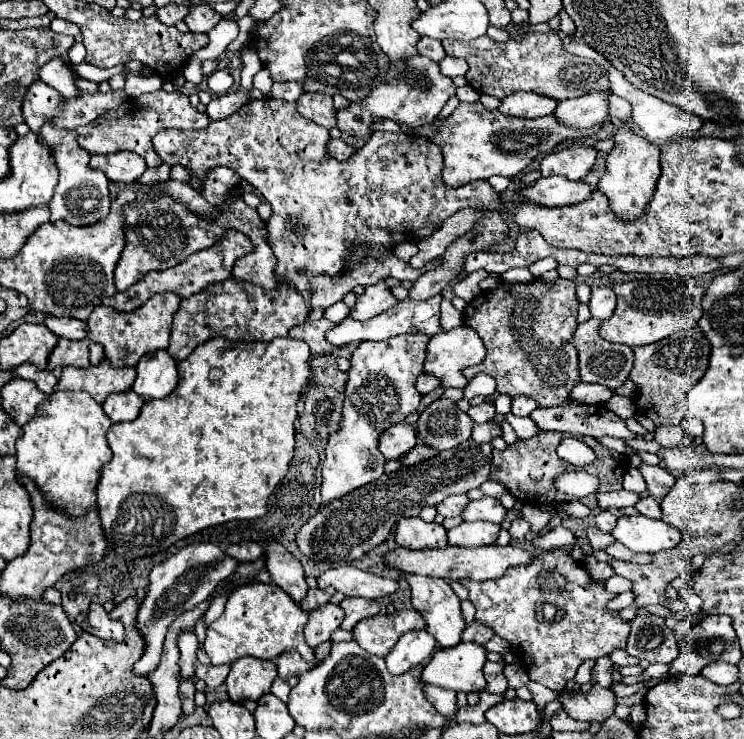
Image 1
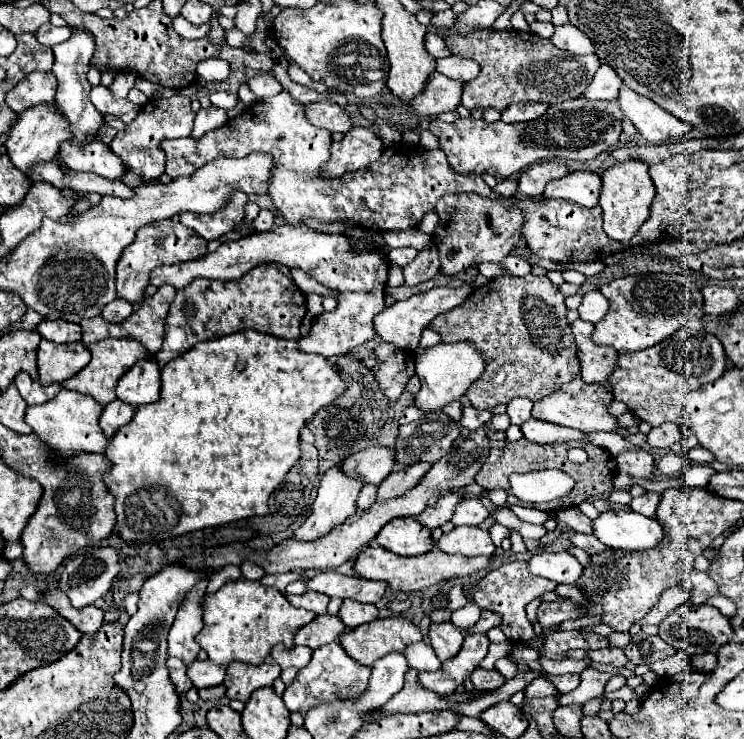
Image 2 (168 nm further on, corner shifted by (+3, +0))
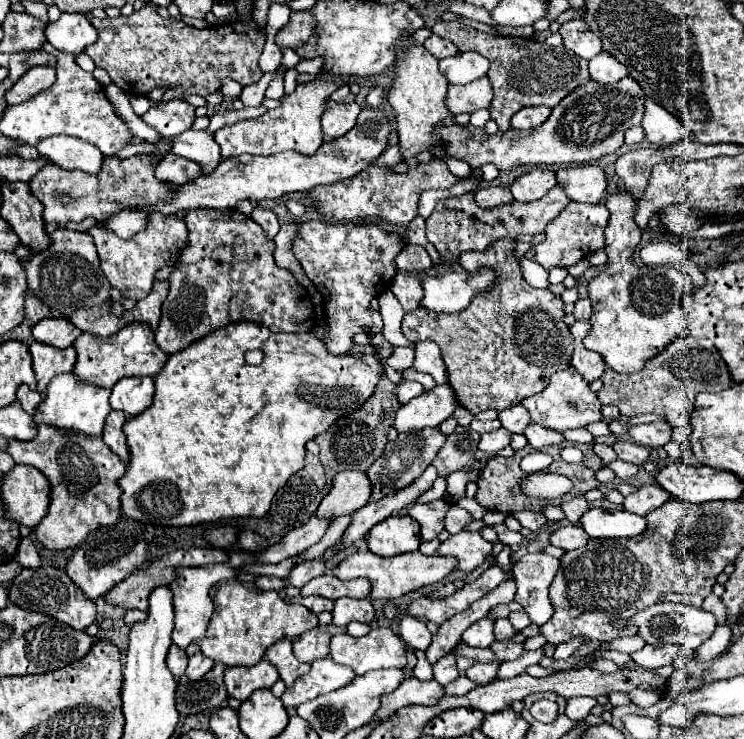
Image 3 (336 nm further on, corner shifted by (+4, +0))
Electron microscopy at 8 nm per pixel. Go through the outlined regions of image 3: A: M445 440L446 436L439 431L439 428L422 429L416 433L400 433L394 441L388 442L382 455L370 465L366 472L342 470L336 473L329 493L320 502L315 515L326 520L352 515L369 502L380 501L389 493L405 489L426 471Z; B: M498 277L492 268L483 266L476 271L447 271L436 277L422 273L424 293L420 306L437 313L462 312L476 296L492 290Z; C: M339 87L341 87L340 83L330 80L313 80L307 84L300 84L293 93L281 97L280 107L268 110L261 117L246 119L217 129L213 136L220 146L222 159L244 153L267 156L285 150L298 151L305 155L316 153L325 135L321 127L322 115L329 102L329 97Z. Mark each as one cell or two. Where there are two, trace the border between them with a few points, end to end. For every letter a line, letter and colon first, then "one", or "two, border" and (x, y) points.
A: two, border (365, 472), (370, 487), (369, 501)
B: one
C: one

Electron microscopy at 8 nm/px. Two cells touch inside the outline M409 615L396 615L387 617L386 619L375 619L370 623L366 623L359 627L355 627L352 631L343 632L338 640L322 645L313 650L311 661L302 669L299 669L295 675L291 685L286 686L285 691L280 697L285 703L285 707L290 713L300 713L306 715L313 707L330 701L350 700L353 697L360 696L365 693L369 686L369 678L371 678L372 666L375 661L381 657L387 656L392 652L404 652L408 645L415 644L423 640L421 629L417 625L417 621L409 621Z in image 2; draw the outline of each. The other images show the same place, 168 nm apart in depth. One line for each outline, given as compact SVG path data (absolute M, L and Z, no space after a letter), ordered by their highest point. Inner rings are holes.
M396 615L387 617L386 619L375 619L370 623L366 623L359 627L355 627L352 631L343 632L340 635L340 645L342 645L348 656L353 657L361 665L374 666L375 661L381 657L387 656L392 652L404 652L408 645L415 644L423 640L421 629L417 625L417 621L409 621L409 615Z
M340 640L332 641L313 650L311 661L299 669L291 685L286 686L280 697L290 713L306 715L313 707L330 701L350 700L365 693L369 686L372 666L361 665L348 656L340 645Z

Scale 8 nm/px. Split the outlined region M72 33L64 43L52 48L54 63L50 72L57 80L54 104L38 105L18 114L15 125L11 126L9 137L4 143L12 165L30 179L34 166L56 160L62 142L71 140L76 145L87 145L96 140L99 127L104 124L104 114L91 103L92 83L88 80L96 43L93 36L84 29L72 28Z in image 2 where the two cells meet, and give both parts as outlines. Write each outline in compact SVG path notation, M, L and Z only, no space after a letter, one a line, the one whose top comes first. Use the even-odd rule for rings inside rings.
M72 28L72 35L64 43L52 48L54 63L50 72L57 80L54 104L58 113L67 120L72 133L71 141L76 145L87 145L97 138L99 127L104 124L104 114L100 113L90 100L92 83L88 80L88 72L96 43L93 36L84 29Z
M51 104L50 106L38 105L18 114L8 136L4 145L12 165L31 179L32 168L39 163L56 160L62 142L70 140L72 133L67 120L64 120L62 114L57 112L55 104Z

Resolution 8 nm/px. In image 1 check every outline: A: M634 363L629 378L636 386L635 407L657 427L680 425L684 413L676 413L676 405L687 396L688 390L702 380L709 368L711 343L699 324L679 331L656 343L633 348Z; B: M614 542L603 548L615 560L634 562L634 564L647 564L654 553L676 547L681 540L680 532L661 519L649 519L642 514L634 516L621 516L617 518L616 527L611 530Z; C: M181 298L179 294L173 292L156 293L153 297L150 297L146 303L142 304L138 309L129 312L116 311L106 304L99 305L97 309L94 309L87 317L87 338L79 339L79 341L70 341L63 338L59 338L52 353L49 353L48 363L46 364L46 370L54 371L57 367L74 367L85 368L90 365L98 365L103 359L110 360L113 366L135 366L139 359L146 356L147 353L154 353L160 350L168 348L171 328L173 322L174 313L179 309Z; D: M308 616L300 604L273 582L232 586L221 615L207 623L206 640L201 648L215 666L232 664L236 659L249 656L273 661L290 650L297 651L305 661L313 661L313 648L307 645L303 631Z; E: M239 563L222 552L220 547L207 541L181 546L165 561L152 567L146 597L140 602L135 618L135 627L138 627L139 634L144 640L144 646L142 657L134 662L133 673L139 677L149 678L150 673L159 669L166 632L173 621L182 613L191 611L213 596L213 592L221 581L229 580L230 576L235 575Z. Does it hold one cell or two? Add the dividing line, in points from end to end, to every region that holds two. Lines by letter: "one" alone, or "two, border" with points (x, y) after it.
A: one
B: two, border (615, 540), (618, 540), (634, 552), (652, 554)
C: two, border (87, 338), (100, 345), (105, 357)
D: one
E: one

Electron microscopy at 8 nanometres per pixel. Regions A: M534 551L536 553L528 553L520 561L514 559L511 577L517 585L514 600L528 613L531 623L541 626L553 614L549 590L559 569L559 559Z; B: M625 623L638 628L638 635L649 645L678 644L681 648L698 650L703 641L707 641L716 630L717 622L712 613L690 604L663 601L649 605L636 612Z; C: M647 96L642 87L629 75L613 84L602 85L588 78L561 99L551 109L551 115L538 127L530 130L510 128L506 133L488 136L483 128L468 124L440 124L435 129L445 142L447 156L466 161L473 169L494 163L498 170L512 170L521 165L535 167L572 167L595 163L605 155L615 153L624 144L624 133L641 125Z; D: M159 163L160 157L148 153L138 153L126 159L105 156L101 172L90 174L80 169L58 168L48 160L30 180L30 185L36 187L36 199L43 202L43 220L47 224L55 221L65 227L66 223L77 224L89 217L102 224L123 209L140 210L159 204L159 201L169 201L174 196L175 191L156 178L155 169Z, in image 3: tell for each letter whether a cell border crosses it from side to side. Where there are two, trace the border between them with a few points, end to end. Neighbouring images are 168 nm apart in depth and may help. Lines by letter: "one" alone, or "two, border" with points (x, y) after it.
A: one
B: one
C: one
D: one

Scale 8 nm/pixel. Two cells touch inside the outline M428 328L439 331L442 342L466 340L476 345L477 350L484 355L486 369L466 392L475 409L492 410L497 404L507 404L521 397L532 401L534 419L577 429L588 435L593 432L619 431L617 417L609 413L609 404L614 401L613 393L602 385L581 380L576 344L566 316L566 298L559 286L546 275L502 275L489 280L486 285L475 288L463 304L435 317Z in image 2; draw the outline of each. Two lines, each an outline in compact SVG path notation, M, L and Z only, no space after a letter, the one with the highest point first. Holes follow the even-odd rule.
M502 275L489 280L486 285L475 288L463 304L435 317L428 328L439 331L442 342L466 340L476 345L477 350L484 355L486 369L466 392L475 409L492 410L497 404L507 404L516 397L535 403L557 393L564 383L580 376L576 344L566 316L566 298L559 286L552 283L546 275Z
M580 376L574 377L561 386L557 393L553 393L541 401L533 403L532 416L540 421L547 421L562 427L583 431L590 435L593 432L616 432L620 427L617 417L609 413L609 404L614 401L613 393L599 384L590 384L581 380Z

